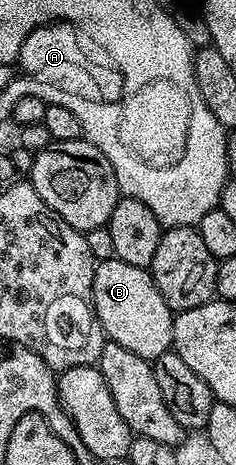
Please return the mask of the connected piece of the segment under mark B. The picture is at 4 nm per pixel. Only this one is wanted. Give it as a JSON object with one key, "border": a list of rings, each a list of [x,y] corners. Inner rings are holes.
{"border":[[[116,257],[98,262],[94,268],[94,311],[107,339],[120,344],[120,348],[128,348],[128,352],[136,352],[136,356],[153,360],[171,349],[174,341],[174,314],[168,308],[164,296],[160,296],[149,269],[136,264],[124,264],[124,260]]]}

